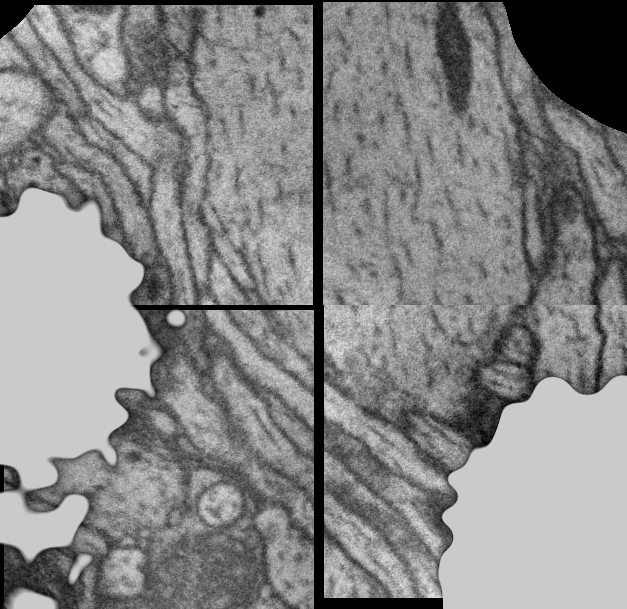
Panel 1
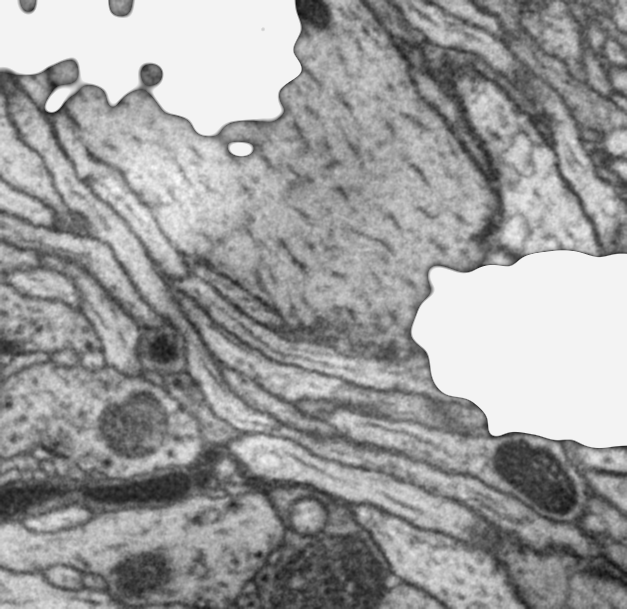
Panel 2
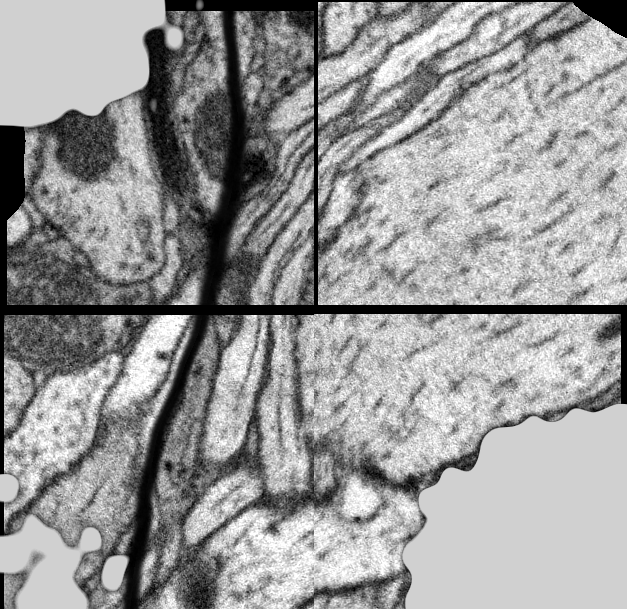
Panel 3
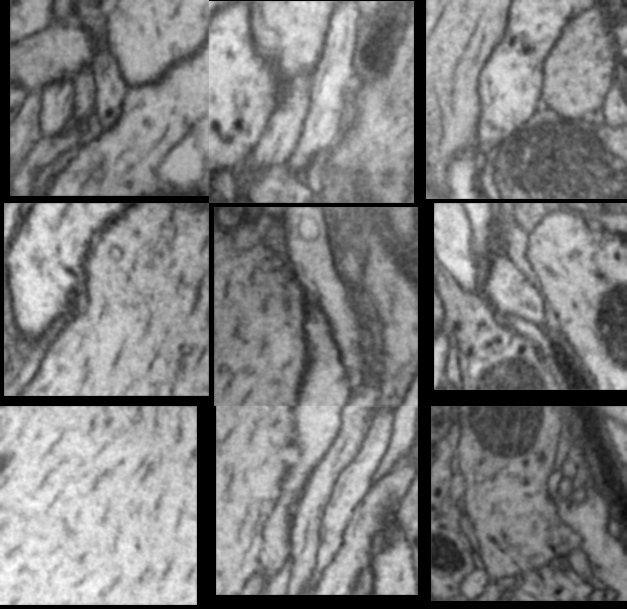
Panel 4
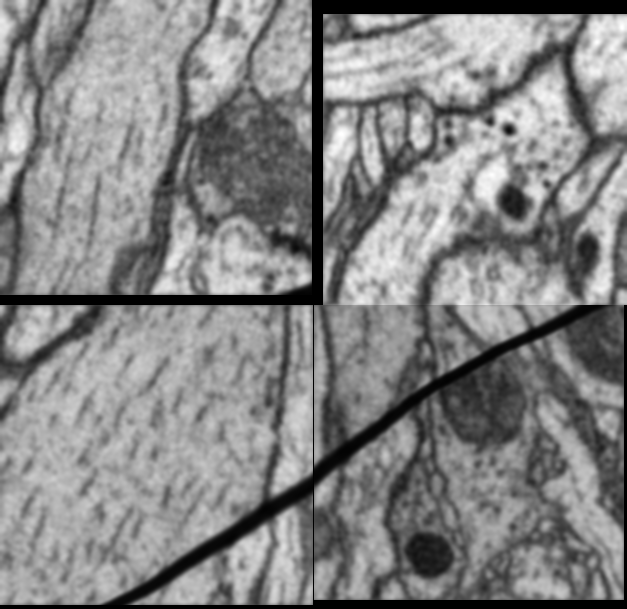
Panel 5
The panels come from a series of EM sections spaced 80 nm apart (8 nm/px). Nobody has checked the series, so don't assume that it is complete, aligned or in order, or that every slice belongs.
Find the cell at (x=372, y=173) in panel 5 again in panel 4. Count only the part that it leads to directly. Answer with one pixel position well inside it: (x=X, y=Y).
(x=55, y=116)

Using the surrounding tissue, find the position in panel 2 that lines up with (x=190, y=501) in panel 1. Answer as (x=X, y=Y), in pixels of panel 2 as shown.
(x=277, y=528)

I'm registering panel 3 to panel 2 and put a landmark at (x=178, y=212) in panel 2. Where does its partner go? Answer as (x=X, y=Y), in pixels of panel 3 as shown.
(x=392, y=170)

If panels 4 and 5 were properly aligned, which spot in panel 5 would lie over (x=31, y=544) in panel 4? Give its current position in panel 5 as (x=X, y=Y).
(x=51, y=559)

